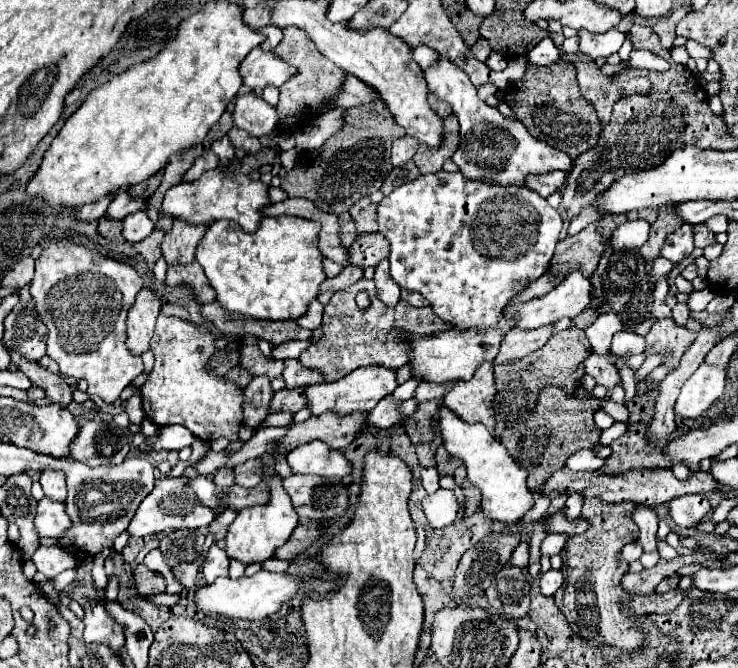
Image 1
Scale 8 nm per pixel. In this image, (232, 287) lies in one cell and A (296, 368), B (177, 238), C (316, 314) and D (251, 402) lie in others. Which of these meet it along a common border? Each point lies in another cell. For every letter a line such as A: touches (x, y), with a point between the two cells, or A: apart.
A: apart
B: touches (199, 241)
C: touches (306, 311)
D: apart

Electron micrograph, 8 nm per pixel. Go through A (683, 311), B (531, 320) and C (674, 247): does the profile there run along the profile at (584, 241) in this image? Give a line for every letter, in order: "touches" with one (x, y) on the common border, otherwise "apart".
A: apart
B: touches (582, 272)
C: apart

